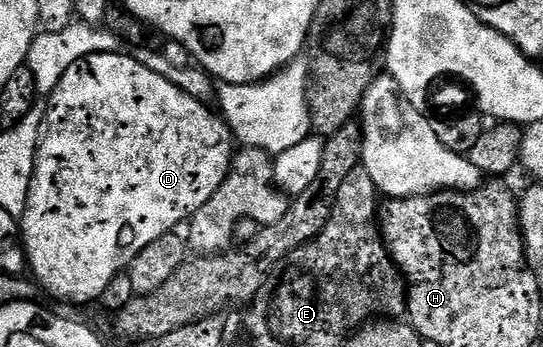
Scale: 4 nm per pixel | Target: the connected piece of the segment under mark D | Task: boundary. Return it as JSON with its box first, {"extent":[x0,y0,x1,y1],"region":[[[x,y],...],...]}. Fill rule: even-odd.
{"extent":[19,52,235,302],"region":[[[116,52],[110,54],[93,54],[79,60],[64,72],[61,83],[51,95],[53,107],[45,114],[45,125],[41,131],[41,143],[37,146],[37,161],[34,164],[31,188],[26,198],[26,208],[19,217],[21,239],[25,241],[25,257],[28,269],[33,270],[32,277],[36,285],[49,294],[62,298],[65,302],[93,302],[100,299],[104,289],[112,278],[128,271],[129,265],[159,236],[176,231],[177,225],[188,223],[199,208],[215,195],[216,190],[231,174],[235,155],[235,139],[229,131],[229,125],[220,113],[208,110],[206,103],[181,91],[175,84],[156,75],[150,68],[137,61],[136,57]]]}

